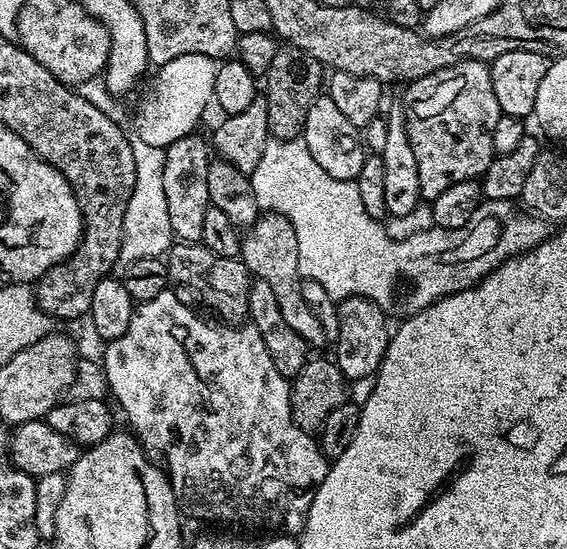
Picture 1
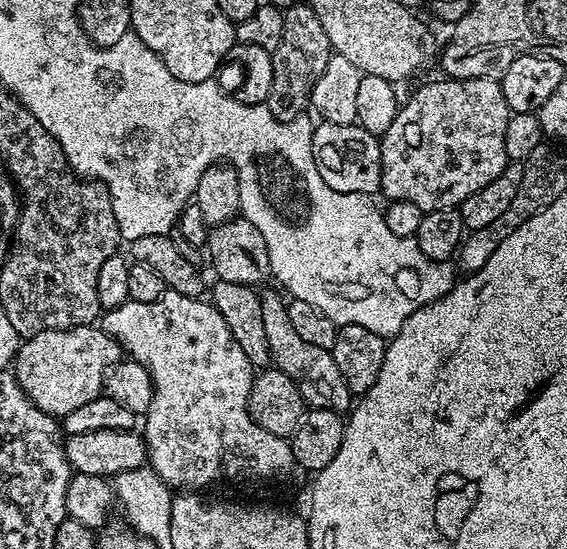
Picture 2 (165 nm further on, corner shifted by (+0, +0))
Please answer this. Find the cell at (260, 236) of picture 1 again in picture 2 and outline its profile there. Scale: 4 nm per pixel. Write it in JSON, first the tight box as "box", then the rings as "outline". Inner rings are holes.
{"box":[260,287,354,414],"outline":[[[275,287],[267,288],[260,292],[260,301],[262,302],[262,322],[266,326],[266,338],[270,342],[272,364],[282,369],[295,382],[309,409],[321,408],[341,414],[347,413],[353,407],[354,394],[346,386],[342,373],[338,371],[338,362],[334,362],[331,351],[306,342],[290,322],[285,297]]]}

